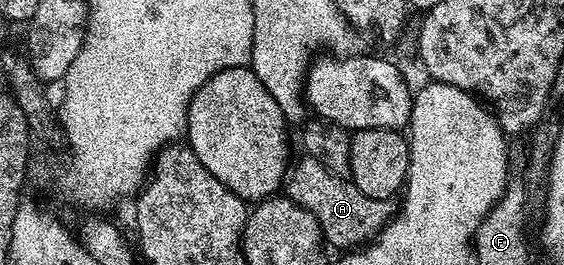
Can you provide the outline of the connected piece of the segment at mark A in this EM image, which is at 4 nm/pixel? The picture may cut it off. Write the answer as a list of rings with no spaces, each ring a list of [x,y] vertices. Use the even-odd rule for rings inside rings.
[[[304,155],[289,168],[284,191],[293,203],[308,209],[322,230],[323,240],[331,248],[357,249],[370,242],[392,218],[389,199],[368,197],[348,177],[334,175],[315,158]]]

